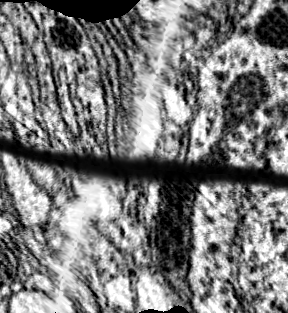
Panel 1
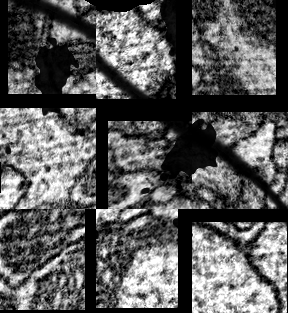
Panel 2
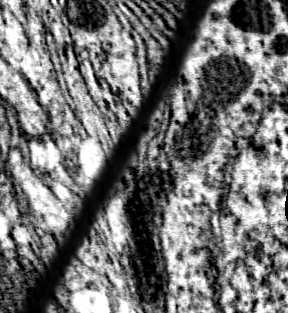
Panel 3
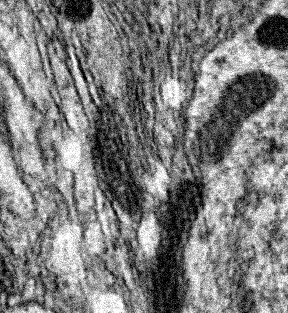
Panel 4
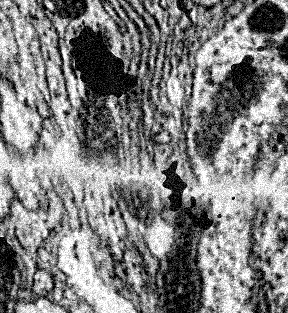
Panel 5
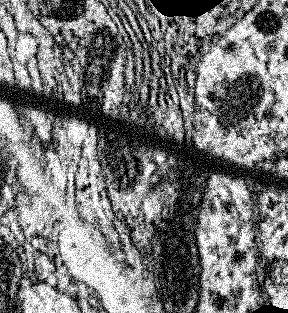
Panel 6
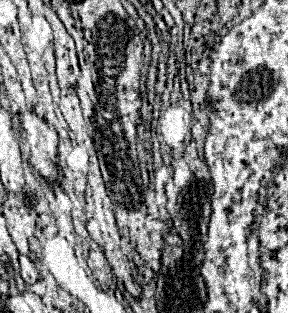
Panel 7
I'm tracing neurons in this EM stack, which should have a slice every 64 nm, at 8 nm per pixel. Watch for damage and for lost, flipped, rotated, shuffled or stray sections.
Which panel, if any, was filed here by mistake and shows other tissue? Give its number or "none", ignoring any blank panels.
2

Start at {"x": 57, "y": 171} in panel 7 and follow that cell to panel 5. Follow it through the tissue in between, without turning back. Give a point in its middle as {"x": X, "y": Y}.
{"x": 17, "y": 128}

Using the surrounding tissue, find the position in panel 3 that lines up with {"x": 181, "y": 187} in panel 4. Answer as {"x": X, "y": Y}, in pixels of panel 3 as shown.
{"x": 150, "y": 172}

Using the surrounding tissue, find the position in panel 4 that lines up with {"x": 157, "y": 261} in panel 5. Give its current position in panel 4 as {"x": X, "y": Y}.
{"x": 149, "y": 260}

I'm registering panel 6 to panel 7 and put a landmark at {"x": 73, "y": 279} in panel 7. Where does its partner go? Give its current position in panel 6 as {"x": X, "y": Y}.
{"x": 87, "y": 264}

